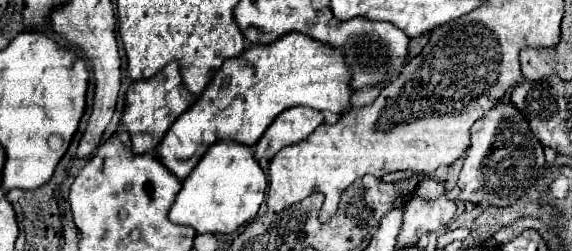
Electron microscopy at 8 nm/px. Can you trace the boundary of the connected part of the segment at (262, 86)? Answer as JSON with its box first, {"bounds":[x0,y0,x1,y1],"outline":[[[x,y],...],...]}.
{"bounds":[157,32,351,180],"outline":[[[299,32],[285,34],[267,46],[251,46],[241,56],[223,62],[195,104],[175,120],[157,144],[157,156],[171,174],[185,180],[217,140],[255,146],[277,114],[291,106],[309,106],[321,112],[347,110],[349,80],[351,72],[347,72],[341,52]]]}

